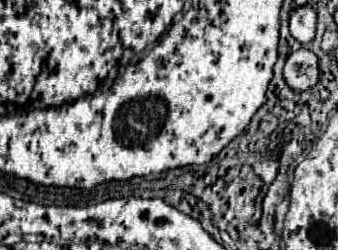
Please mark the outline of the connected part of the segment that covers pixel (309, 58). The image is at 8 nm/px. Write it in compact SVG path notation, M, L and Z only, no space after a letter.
M298 49L290 53L284 65L284 79L294 91L310 89L318 81L316 55L308 49Z

